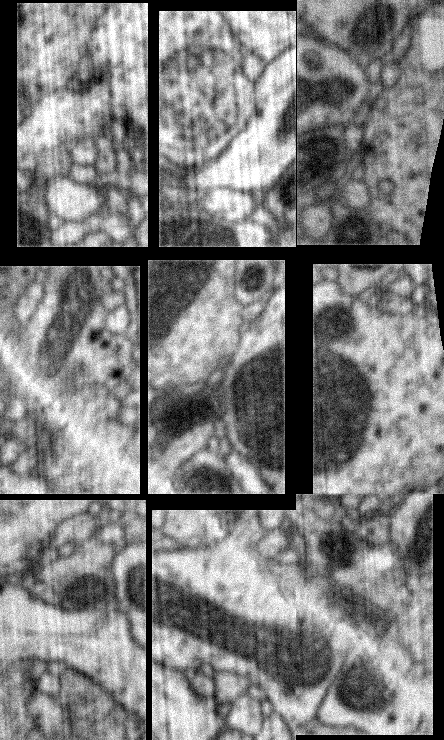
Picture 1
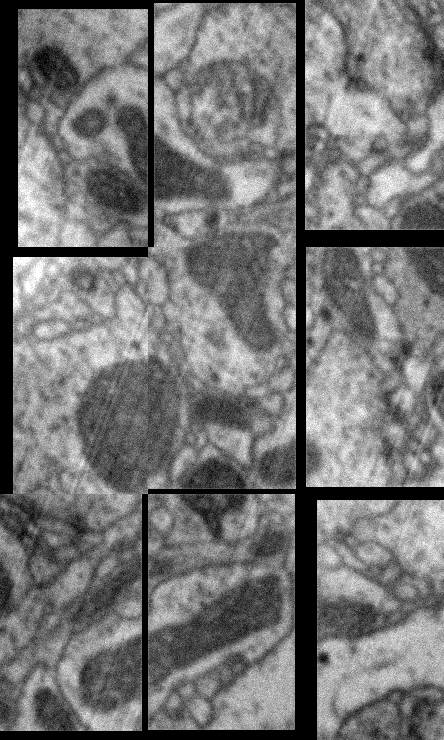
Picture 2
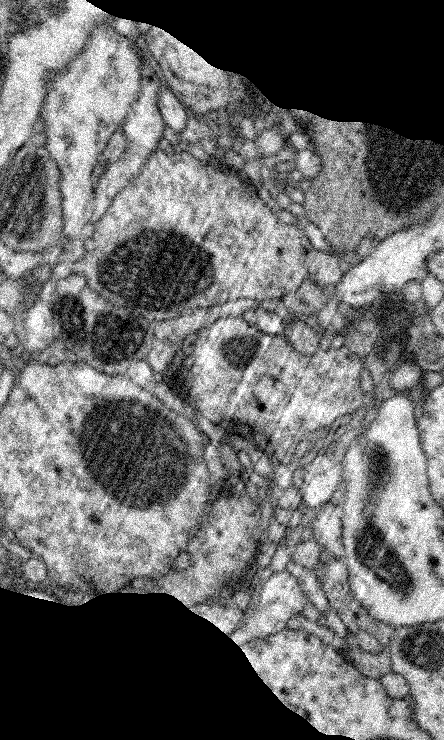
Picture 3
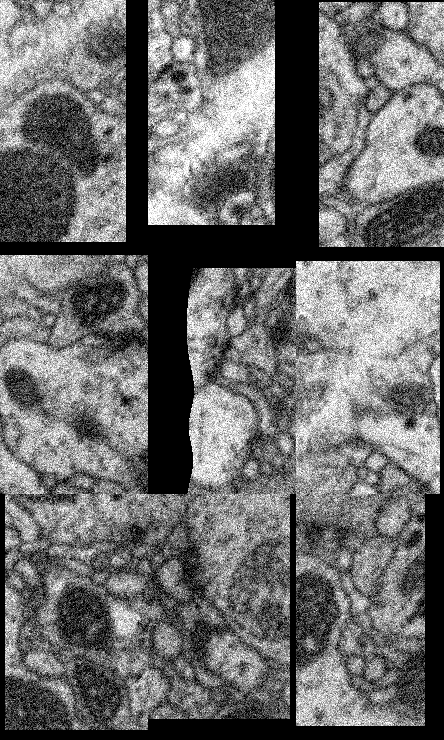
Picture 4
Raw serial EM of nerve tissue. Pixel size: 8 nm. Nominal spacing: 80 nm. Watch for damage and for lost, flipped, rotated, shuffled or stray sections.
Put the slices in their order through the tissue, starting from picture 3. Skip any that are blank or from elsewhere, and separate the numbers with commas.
3, 2, 1, 4

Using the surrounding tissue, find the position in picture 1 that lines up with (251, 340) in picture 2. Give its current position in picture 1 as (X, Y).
(159, 340)

